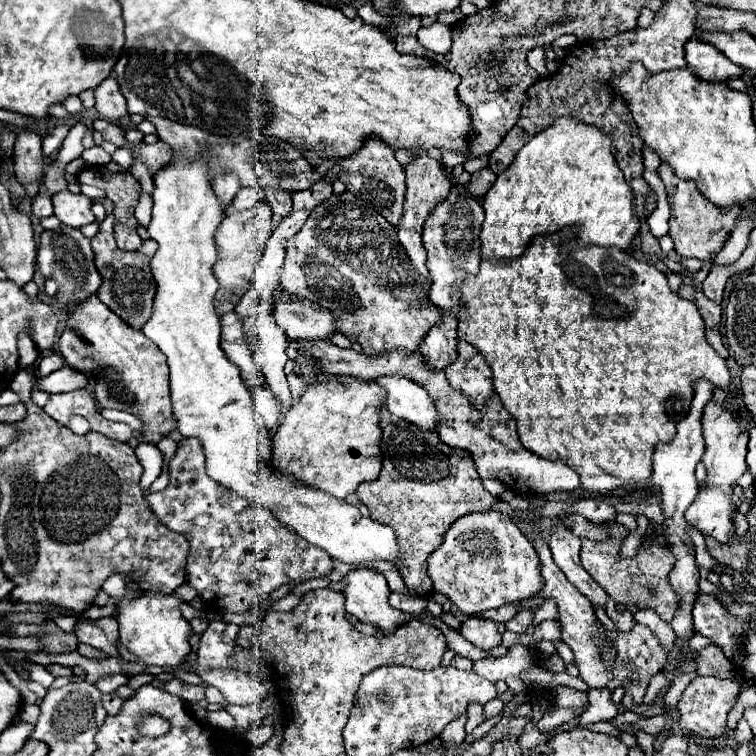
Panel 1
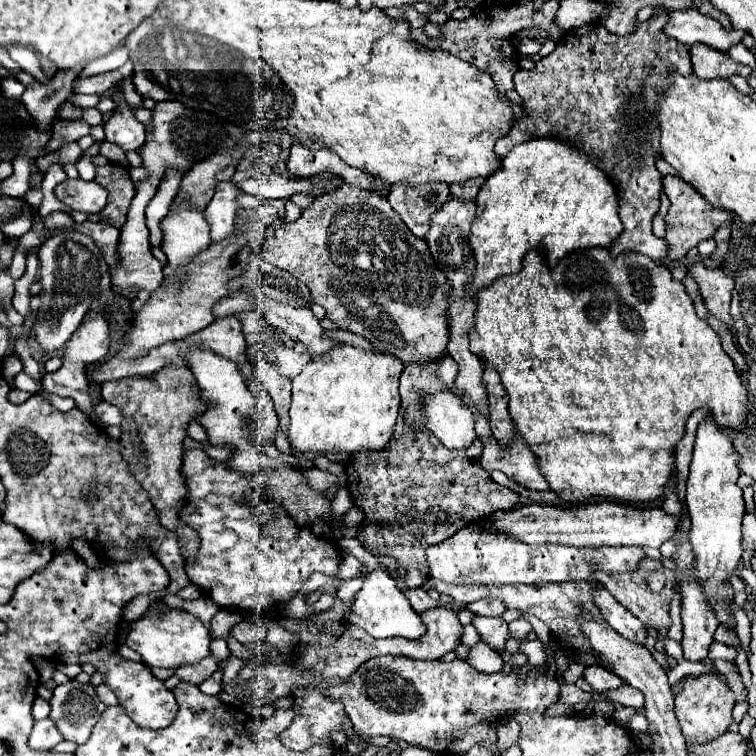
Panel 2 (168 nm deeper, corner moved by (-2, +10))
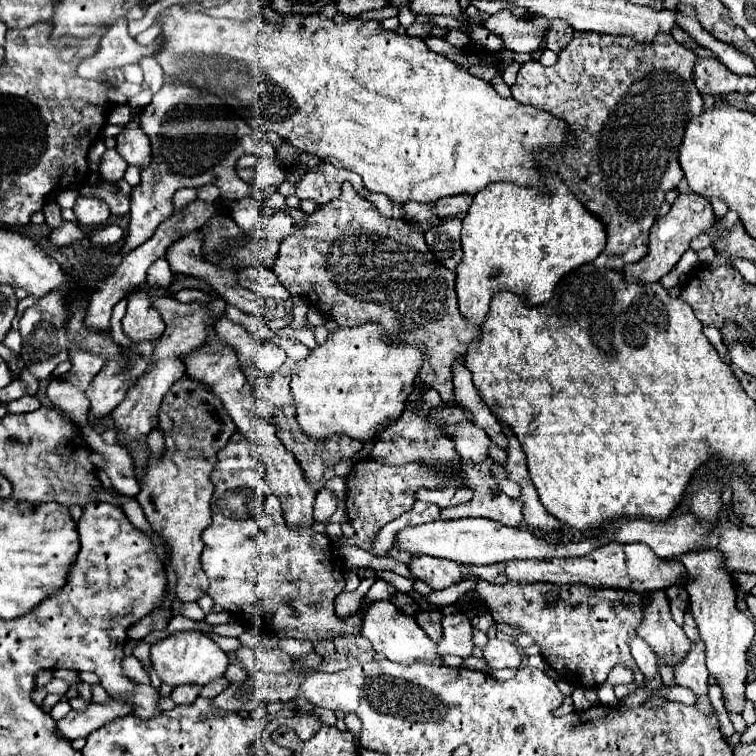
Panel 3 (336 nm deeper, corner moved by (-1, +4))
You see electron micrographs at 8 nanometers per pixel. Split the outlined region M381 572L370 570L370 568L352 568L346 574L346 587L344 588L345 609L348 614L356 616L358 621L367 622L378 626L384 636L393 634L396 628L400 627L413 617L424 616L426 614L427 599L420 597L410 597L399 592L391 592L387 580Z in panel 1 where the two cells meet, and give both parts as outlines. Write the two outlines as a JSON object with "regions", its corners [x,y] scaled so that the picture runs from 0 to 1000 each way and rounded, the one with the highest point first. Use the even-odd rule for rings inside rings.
{"regions":[[[[485,750],[466,751],[458,759],[458,776],[454,786],[456,788],[456,806],[460,812],[471,815],[476,823],[500,828],[507,835],[508,841],[512,841],[520,839],[524,831],[542,821],[546,816],[516,802],[513,790],[517,786],[517,780],[508,763],[504,757],[499,757],[495,753],[489,754]]],[[[517,783],[513,790],[513,796],[519,804],[537,810],[545,816],[561,815],[563,812],[565,792],[556,790],[542,790],[528,783]]]]}

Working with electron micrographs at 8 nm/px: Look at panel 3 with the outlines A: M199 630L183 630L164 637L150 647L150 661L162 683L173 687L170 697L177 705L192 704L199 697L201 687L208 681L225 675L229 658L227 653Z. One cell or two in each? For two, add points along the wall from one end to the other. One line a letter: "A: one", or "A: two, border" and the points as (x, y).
A: two, border (201, 686), (197, 683), (180, 683), (173, 687)

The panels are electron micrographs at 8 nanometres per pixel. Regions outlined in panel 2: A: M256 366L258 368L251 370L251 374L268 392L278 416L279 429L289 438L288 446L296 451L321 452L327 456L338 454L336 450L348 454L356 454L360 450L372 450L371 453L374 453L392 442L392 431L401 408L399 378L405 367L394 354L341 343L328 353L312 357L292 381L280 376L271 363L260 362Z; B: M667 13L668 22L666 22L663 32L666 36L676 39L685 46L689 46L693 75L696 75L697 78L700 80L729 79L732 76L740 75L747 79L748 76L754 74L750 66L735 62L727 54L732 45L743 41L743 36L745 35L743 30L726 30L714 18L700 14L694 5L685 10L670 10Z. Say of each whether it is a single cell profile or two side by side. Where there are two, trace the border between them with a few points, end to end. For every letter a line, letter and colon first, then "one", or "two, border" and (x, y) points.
A: two, border (291, 381), (289, 408), (287, 434)
B: two, border (689, 47), (693, 43), (704, 43), (726, 53)

